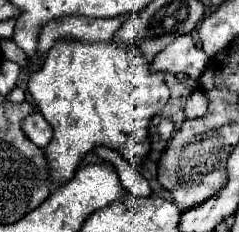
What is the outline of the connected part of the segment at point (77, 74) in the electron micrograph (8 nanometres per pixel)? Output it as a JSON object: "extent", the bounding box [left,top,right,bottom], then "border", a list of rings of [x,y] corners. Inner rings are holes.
{"extent":[28,41,170,183],"border":[[[58,41],[46,55],[44,65],[28,81],[40,113],[50,123],[54,137],[44,149],[48,177],[52,183],[72,179],[80,161],[96,147],[120,151],[128,163],[140,171],[150,153],[150,119],[158,115],[170,99],[170,89],[162,73],[152,73],[150,63],[130,47],[108,43]]]}

